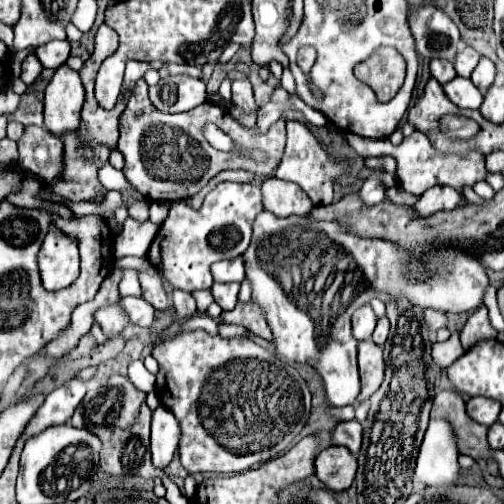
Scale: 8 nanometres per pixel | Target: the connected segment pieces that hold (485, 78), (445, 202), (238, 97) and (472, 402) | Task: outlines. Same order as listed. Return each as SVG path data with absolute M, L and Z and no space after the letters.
M481 58L481 62L477 64L477 68L471 74L471 80L481 90L481 94L485 94L491 88L491 84L495 80L495 72L497 72L495 64L489 58Z
M435 186L421 194L421 198L415 202L413 210L425 218L425 216L431 216L441 210L453 210L459 206L459 202L461 202L461 196L453 188Z
M235 80L233 90L231 90L231 102L241 108L245 114L253 114L259 110L259 106L253 100L253 90L249 80Z
M477 396L477 398L469 398L467 400L465 410L467 410L469 418L473 418L475 422L491 426L491 424L497 422L497 416L501 412L501 404L497 400L491 400L491 398Z

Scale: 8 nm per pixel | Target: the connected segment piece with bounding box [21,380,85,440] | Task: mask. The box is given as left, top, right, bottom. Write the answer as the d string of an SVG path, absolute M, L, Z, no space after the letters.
M75 380L53 390L45 398L45 402L39 406L35 416L27 422L25 430L21 432L21 438L29 440L35 434L39 434L51 426L59 426L63 422L69 422L75 408L83 400L83 396L85 396L85 386L75 386Z

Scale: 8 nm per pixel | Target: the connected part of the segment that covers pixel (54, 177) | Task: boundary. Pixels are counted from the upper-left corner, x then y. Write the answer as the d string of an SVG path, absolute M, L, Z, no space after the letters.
M29 126L25 128L25 134L19 140L19 166L27 172L33 172L37 178L41 178L43 182L47 180L49 186L53 186L53 182L59 182L61 172L63 172L63 142L49 134L45 128L39 126Z

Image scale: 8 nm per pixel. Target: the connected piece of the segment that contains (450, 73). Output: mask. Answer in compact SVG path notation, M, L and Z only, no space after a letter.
M431 60L431 76L435 80L439 80L441 84L447 84L449 80L453 80L457 74L455 74L455 68L451 62L445 62L445 60Z

